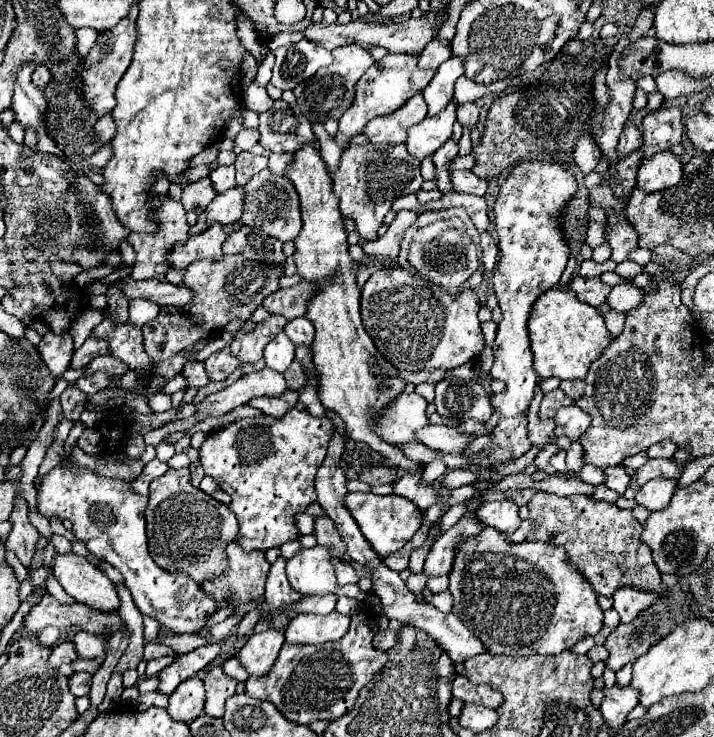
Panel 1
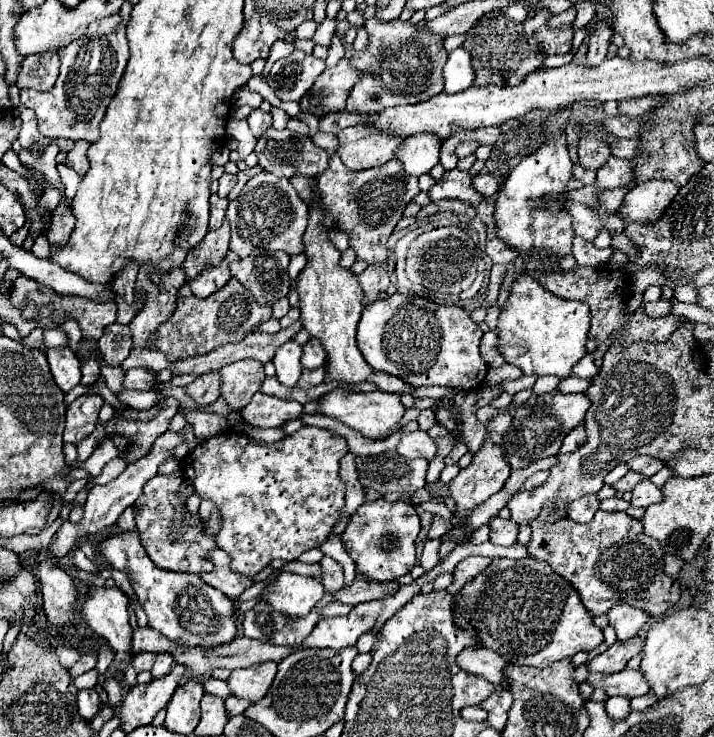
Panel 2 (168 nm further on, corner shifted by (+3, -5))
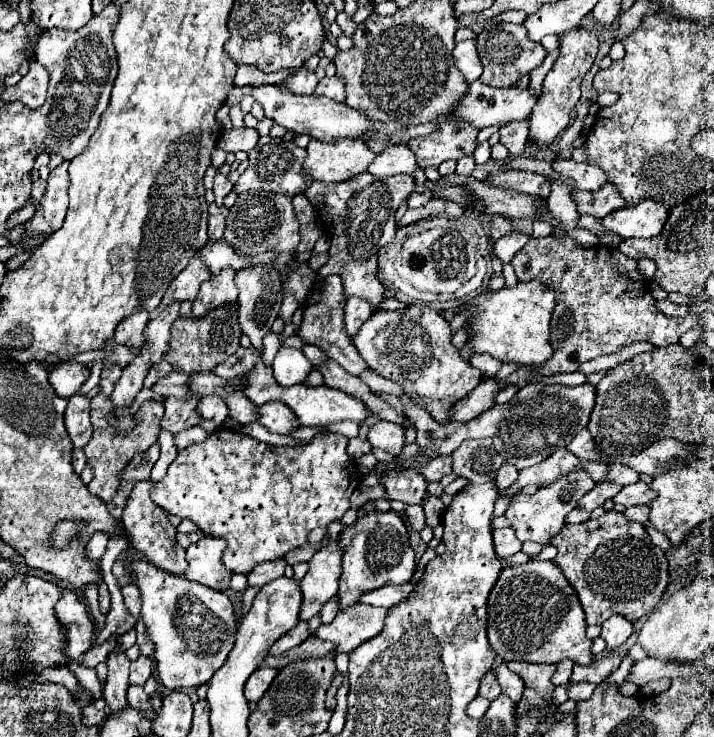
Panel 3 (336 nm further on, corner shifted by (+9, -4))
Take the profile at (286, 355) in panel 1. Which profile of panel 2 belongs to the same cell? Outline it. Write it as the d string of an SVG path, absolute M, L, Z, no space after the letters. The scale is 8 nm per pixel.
M289 340L285 342L275 358L273 358L273 364L277 368L277 380L285 386L295 386L301 372L303 372L303 366L301 366L301 346L295 342L295 340Z

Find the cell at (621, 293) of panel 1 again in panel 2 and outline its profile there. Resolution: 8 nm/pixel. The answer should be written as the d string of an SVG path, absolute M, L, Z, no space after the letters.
M657 300L657 302L647 302L643 304L643 310L653 316L653 318L659 318L659 316L669 316L671 314L671 302L669 300Z

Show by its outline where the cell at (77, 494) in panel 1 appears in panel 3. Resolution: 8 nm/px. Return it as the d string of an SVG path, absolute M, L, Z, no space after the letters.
M141 557L131 559L129 569L131 569L133 583L141 591L141 601L143 601L141 619L145 621L149 639L157 647L153 655L155 655L159 679L163 681L163 685L167 689L187 689L187 687L199 687L199 685L207 683L213 677L213 673L225 663L225 659L235 643L237 623L235 623L233 605L231 605L229 597L221 591L215 591L215 589L209 589L195 581L189 581L183 575L173 575L173 573L161 571Z

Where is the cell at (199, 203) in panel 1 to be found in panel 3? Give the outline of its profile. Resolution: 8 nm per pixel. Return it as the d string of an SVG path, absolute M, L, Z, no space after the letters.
M215 203L209 205L209 239L217 241L223 235L225 229L225 215L227 215L227 207L219 207Z

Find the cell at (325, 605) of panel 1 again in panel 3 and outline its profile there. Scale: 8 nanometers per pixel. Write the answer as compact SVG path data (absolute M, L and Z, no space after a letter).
M403 583L403 585L397 585L397 587L389 587L389 585L383 585L379 589L373 589L365 595L359 597L359 601L363 603L369 603L369 605L379 605L379 607L393 607L397 603L401 603L409 593L411 593L413 585L411 583Z

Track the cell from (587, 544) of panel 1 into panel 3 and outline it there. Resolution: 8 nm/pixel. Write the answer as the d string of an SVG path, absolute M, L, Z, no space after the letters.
M607 511L605 515L579 525L563 525L559 535L551 539L551 545L559 551L553 563L577 591L589 625L601 625L613 613L637 621L659 605L669 585L665 553L659 549L659 555L655 555L655 547L651 537L647 537L645 527L629 521L619 511Z

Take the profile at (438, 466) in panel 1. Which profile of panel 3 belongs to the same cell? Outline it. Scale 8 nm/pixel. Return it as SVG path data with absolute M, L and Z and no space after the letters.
M379 421L369 429L369 441L373 447L379 447L389 455L399 457L405 447L405 429L395 423Z

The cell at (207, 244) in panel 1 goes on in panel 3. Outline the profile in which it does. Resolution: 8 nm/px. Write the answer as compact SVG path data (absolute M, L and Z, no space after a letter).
M227 267L219 275L213 275L209 281L201 283L199 293L193 301L193 315L203 315L217 305L235 301L237 301L237 289L233 283L233 271L231 267Z

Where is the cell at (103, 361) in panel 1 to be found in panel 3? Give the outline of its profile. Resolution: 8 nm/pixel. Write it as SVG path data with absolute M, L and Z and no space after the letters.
M171 371L169 375L161 377L153 387L151 391L163 395L163 397L169 397L169 395L175 395L175 397L185 397L189 393L189 387L187 387L187 373L179 373L179 371Z

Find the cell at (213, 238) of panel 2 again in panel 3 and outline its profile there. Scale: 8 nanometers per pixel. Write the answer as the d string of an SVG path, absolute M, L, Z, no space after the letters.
M193 257L189 261L189 265L171 281L171 285L167 287L165 295L163 295L163 301L161 301L161 309L169 303L169 301L193 301L197 291L199 291L199 285L203 281L207 281L211 277L207 265L203 263L201 257Z

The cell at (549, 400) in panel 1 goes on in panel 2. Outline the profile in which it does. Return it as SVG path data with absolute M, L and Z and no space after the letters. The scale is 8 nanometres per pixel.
M549 392L543 396L531 396L523 406L513 408L513 434L517 440L523 440L523 448L517 452L507 452L511 456L519 456L523 460L539 460L545 456L555 456L561 448L561 442L569 430L583 424L585 412L591 406L589 398L585 394L561 394L561 392Z

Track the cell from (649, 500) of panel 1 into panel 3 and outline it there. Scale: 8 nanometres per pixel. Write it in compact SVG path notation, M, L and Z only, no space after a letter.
M637 481L637 483L633 483L633 485L623 487L623 489L613 497L615 503L621 503L621 505L625 505L625 507L629 507L629 505L647 505L647 503L651 503L653 499L655 499L655 493L653 493L651 487L649 487L647 483L643 483L643 481Z

